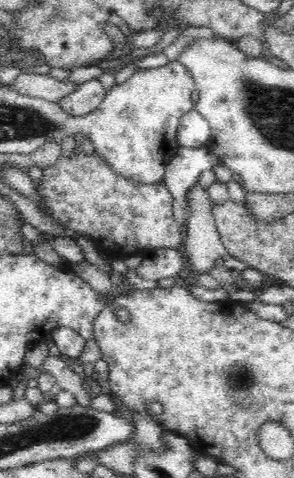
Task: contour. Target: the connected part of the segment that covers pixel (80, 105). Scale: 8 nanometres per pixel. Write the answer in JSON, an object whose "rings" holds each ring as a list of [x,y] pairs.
{"rings":[[[98,78],[80,84],[72,93],[58,101],[62,111],[76,117],[95,110],[106,97],[106,89]]]}

